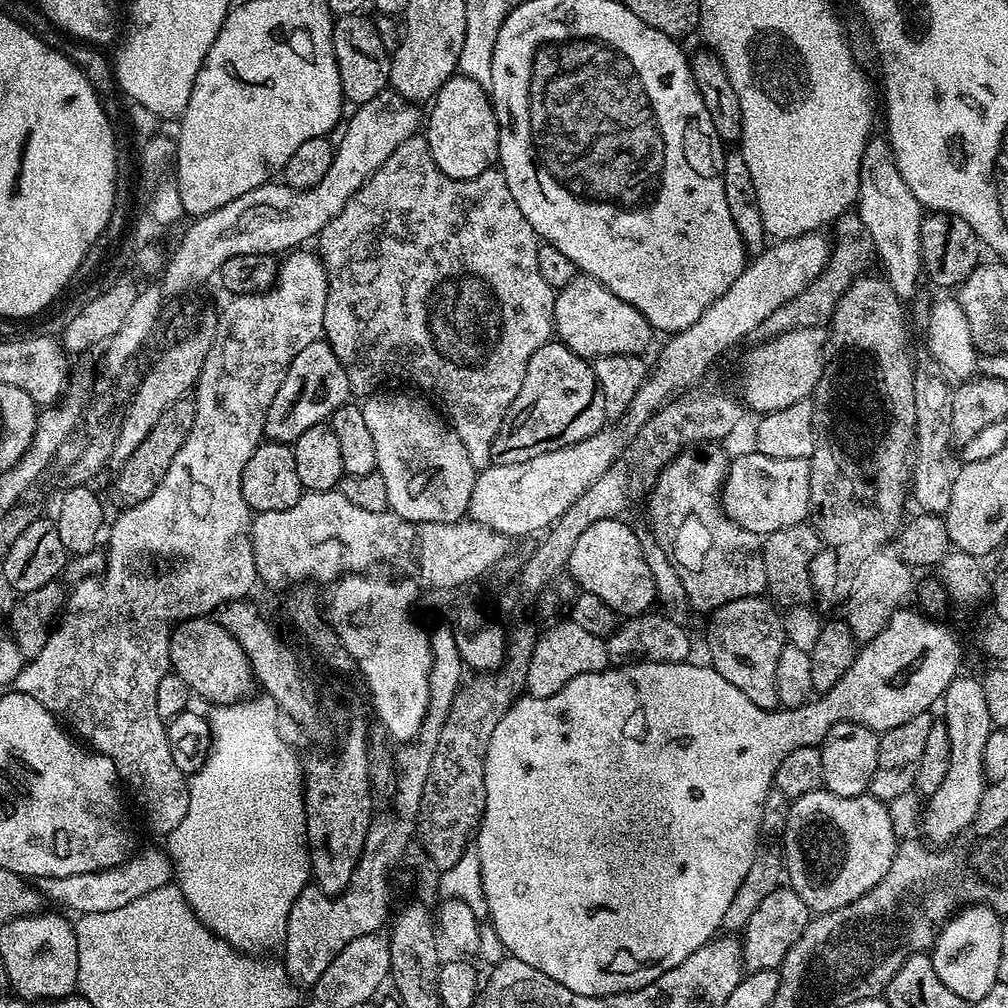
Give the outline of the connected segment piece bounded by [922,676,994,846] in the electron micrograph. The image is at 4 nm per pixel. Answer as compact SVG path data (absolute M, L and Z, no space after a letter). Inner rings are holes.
M957 676L945 690L943 704L942 722L948 729L948 769L946 778L942 778L942 786L938 786L938 790L934 790L934 794L927 797L926 807L922 812L923 835L936 846L955 841L961 833L972 827L986 787L984 751L994 730L981 679Z

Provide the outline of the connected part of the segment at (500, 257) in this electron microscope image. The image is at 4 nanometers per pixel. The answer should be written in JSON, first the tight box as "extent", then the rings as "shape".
{"extent":[318,134,557,470],"shape":[[[417,134],[406,138],[406,142],[402,142],[402,146],[398,146],[390,158],[386,158],[386,162],[382,162],[382,166],[378,166],[376,173],[370,177],[364,185],[358,189],[355,194],[348,199],[346,206],[342,206],[342,210],[334,218],[330,218],[330,222],[326,222],[326,226],[321,230],[318,237],[318,255],[324,261],[324,269],[326,270],[326,278],[328,279],[328,293],[326,294],[326,314],[324,315],[324,335],[323,339],[328,341],[328,345],[334,350],[334,354],[338,354],[338,360],[342,362],[342,370],[346,370],[346,378],[350,382],[353,393],[360,398],[367,398],[373,392],[383,389],[388,379],[396,380],[401,376],[404,380],[409,380],[412,384],[417,384],[419,391],[424,394],[433,392],[440,399],[439,407],[442,409],[443,415],[446,417],[452,429],[458,434],[458,438],[462,438],[462,446],[466,446],[466,454],[470,454],[470,462],[478,470],[483,470],[493,463],[492,447],[496,441],[497,434],[502,431],[506,417],[508,415],[508,407],[514,402],[514,398],[518,394],[518,390],[522,386],[522,378],[526,374],[526,366],[530,362],[530,358],[534,354],[534,350],[541,348],[543,344],[549,343],[554,329],[552,327],[552,315],[554,314],[554,302],[556,301],[557,289],[550,286],[550,282],[546,282],[546,278],[542,278],[542,273],[538,270],[538,250],[542,243],[537,236],[534,226],[530,226],[530,222],[526,222],[526,214],[522,214],[522,210],[518,210],[518,202],[514,202],[514,194],[510,194],[510,186],[506,186],[506,178],[504,173],[499,170],[489,170],[478,174],[478,178],[470,178],[469,180],[455,180],[446,174],[442,174],[442,170],[438,170],[438,166],[434,162],[434,158],[430,154],[430,146],[428,145],[427,135]]]}

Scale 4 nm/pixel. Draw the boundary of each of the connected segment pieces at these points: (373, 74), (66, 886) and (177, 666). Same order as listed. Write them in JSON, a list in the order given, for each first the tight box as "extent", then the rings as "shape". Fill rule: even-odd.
[{"extent":[330,14,392,106],"shape":[[[364,14],[341,16],[332,25],[330,39],[334,42],[334,58],[338,62],[338,74],[342,82],[345,101],[359,106],[370,102],[389,87],[392,58],[390,48],[384,45],[380,32],[364,17]]]},{"extent":[38,848,174,916],"shape":[[[144,848],[122,864],[112,868],[87,872],[86,874],[70,874],[66,878],[39,877],[38,891],[45,901],[53,900],[61,909],[69,913],[76,912],[80,916],[98,914],[106,910],[118,910],[134,902],[134,898],[142,898],[142,894],[150,894],[150,890],[169,887],[174,876],[172,858],[167,851],[156,848]],[[72,911],[72,912],[71,912]]]},{"extent":[170,616,254,705],"shape":[[[195,616],[192,620],[181,620],[172,629],[170,658],[171,671],[178,673],[197,697],[209,700],[209,705],[236,704],[251,694],[252,684],[254,688],[252,663],[219,619]]]}]

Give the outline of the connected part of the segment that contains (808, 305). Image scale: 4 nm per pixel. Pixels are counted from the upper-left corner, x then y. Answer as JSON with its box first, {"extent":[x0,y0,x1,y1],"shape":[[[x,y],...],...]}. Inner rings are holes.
{"extent":[758,215,874,337],"shape":[[[859,215],[841,216],[835,221],[835,228],[836,240],[834,238],[834,247],[831,249],[828,265],[794,299],[786,302],[780,309],[774,310],[762,321],[758,329],[761,337],[778,336],[790,328],[815,328],[831,321],[832,314],[836,310],[836,303],[842,298],[844,291],[850,287],[857,276],[863,276],[869,271],[868,263],[874,260],[874,247],[872,238],[865,231],[864,223]]]}

